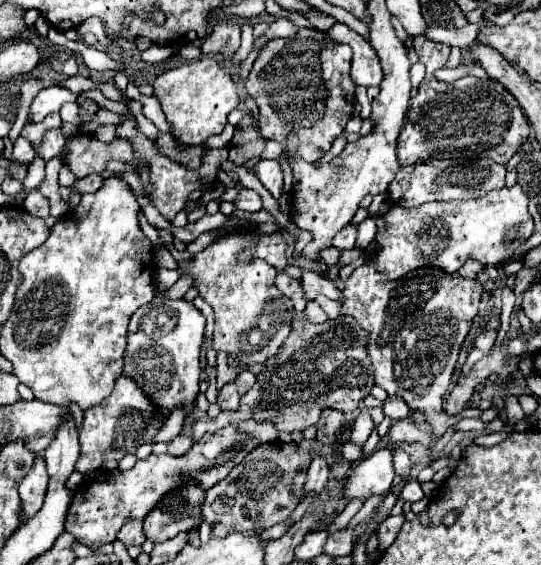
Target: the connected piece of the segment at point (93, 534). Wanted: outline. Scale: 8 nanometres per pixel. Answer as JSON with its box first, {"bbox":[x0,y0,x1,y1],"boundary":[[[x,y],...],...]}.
{"bbox":[65,421,277,549],"boundary":[[[241,421],[237,425],[229,425],[213,435],[203,435],[189,453],[175,457],[175,455],[149,455],[147,459],[141,459],[133,465],[133,469],[123,473],[99,473],[95,479],[83,483],[73,493],[73,505],[69,507],[67,519],[65,519],[65,531],[73,533],[79,543],[83,543],[89,549],[99,549],[101,545],[113,543],[119,529],[127,519],[141,519],[145,513],[153,511],[157,507],[157,501],[165,497],[165,493],[171,493],[173,489],[179,489],[187,485],[189,481],[195,485],[201,485],[201,489],[211,489],[219,481],[223,481],[229,471],[243,461],[257,445],[269,443],[277,439],[277,429],[271,423],[257,423],[257,421]]]}

